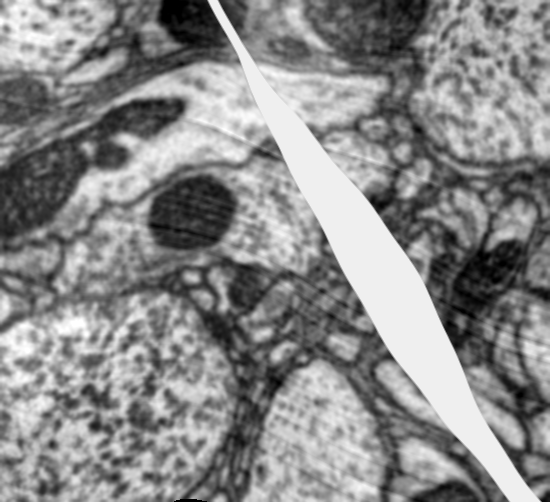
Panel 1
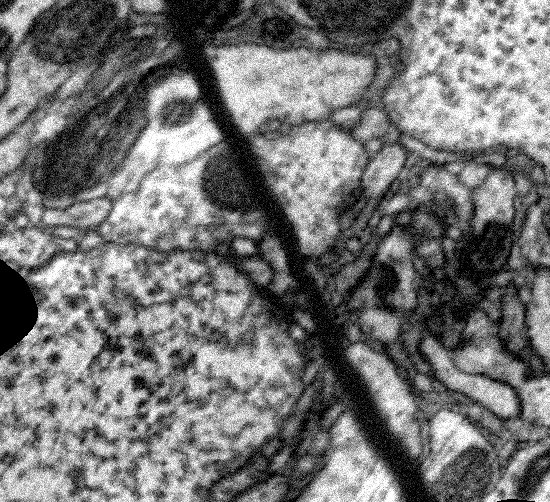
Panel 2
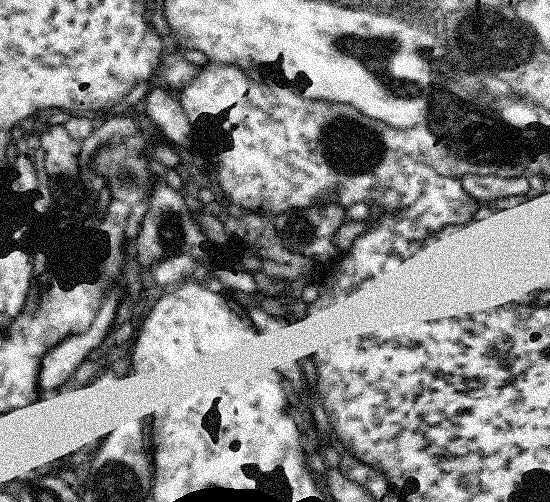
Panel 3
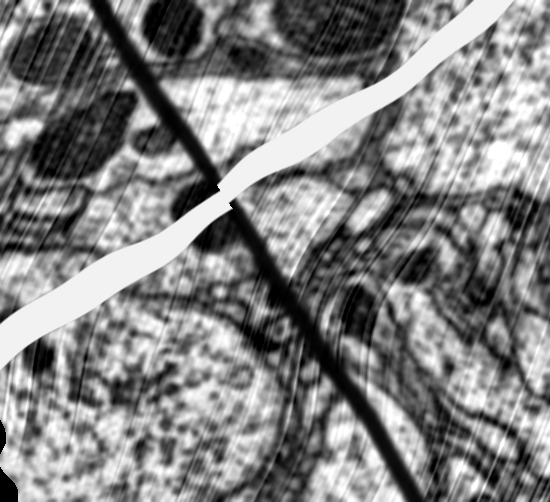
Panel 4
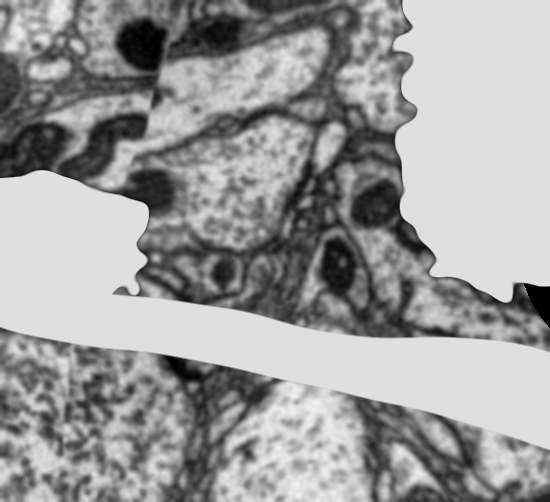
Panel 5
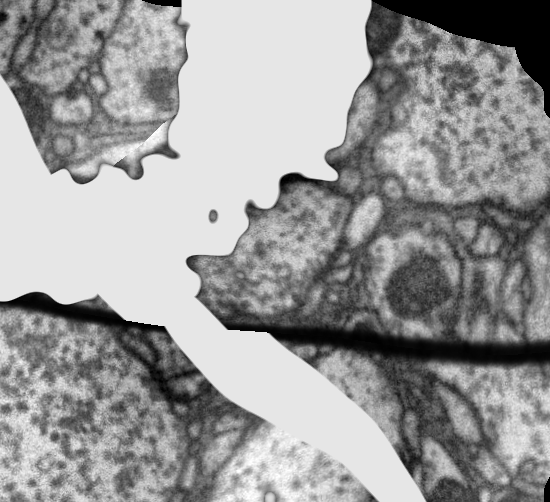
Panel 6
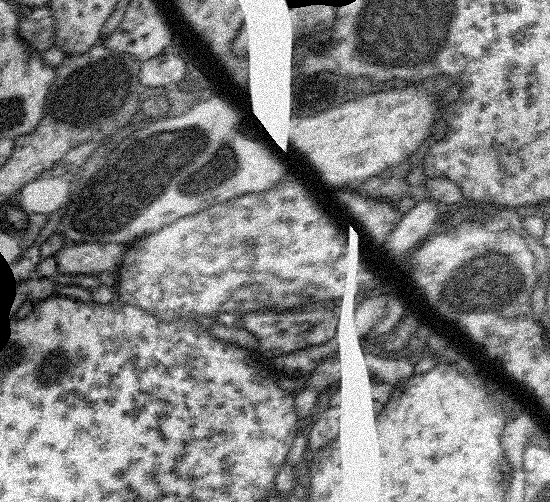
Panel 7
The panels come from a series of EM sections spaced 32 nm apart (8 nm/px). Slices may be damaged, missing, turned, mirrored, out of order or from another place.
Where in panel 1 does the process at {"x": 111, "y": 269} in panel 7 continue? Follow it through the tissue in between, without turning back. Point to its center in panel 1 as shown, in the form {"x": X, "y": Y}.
{"x": 30, "y": 264}

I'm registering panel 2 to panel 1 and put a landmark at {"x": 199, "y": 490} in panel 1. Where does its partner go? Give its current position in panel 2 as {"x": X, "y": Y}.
{"x": 238, "y": 477}

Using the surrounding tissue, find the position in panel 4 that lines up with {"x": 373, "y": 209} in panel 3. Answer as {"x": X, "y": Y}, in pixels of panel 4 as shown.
{"x": 206, "y": 292}

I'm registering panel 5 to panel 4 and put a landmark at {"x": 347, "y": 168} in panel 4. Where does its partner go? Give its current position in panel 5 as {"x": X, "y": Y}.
{"x": 305, "y": 100}

